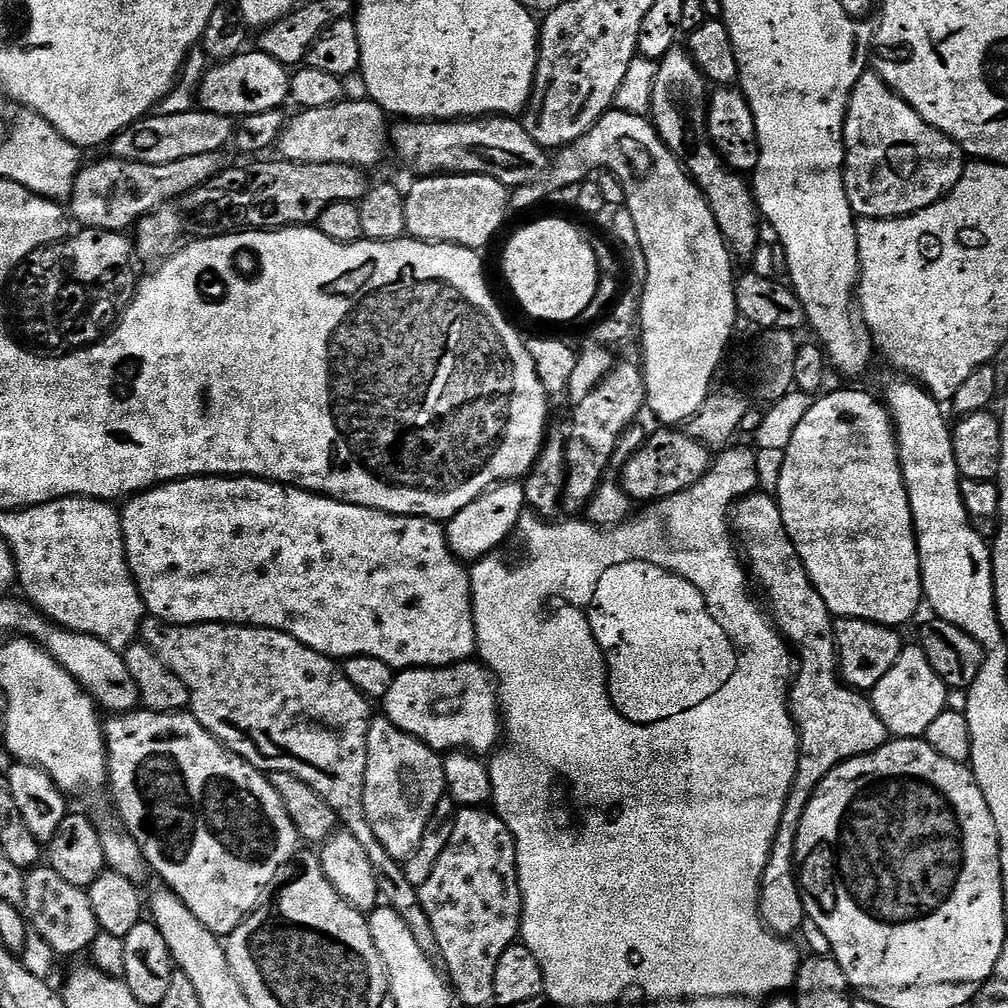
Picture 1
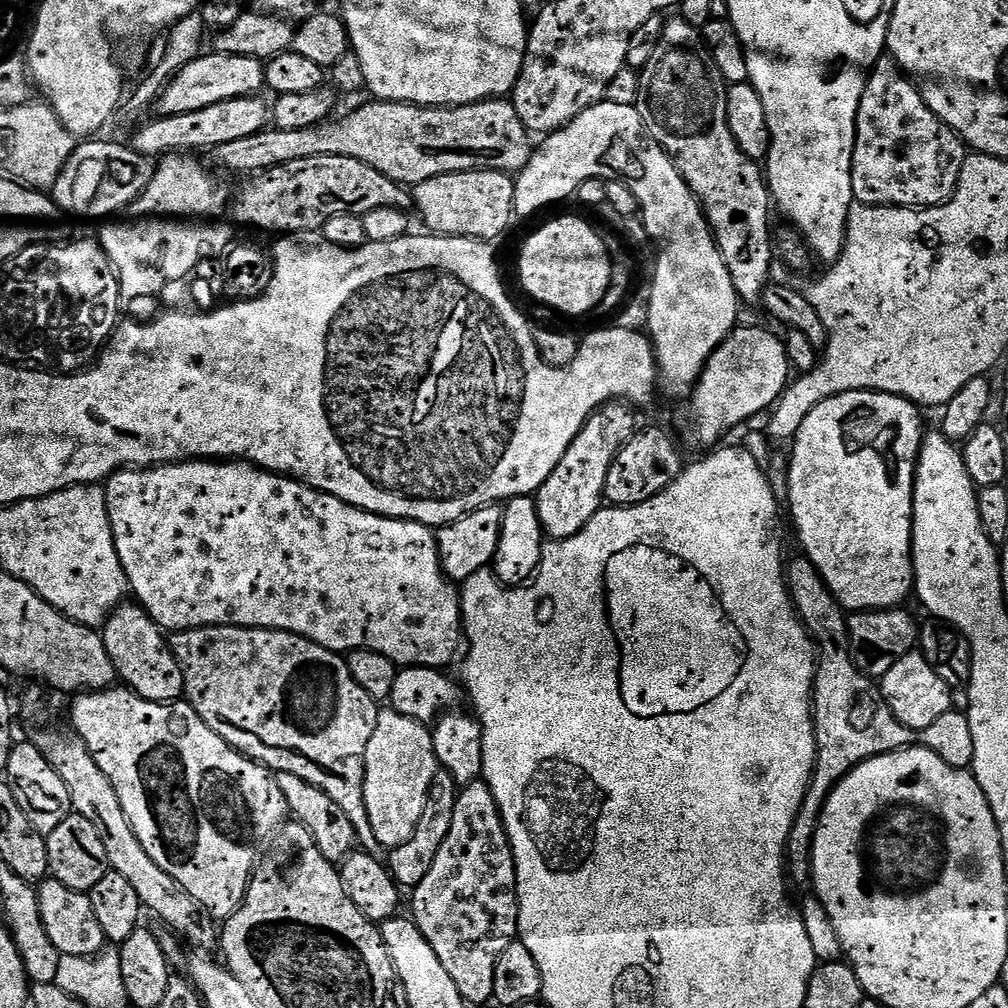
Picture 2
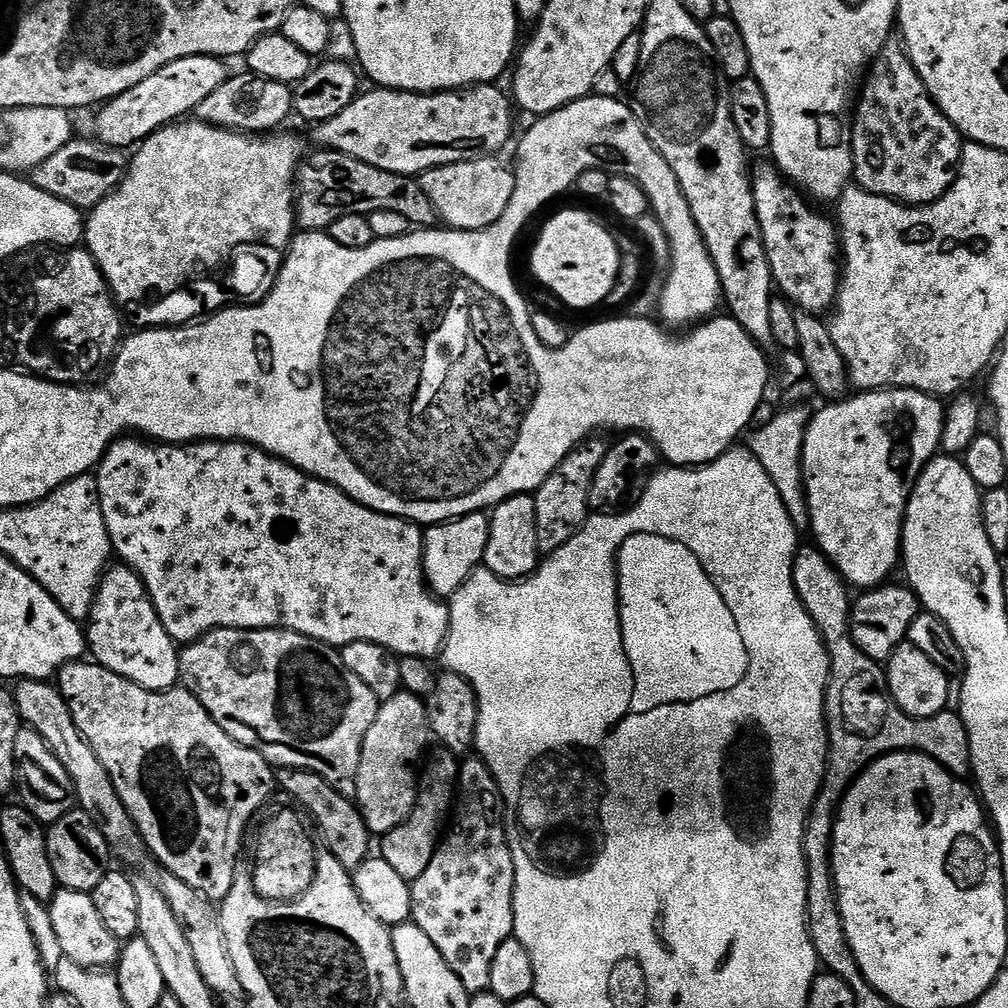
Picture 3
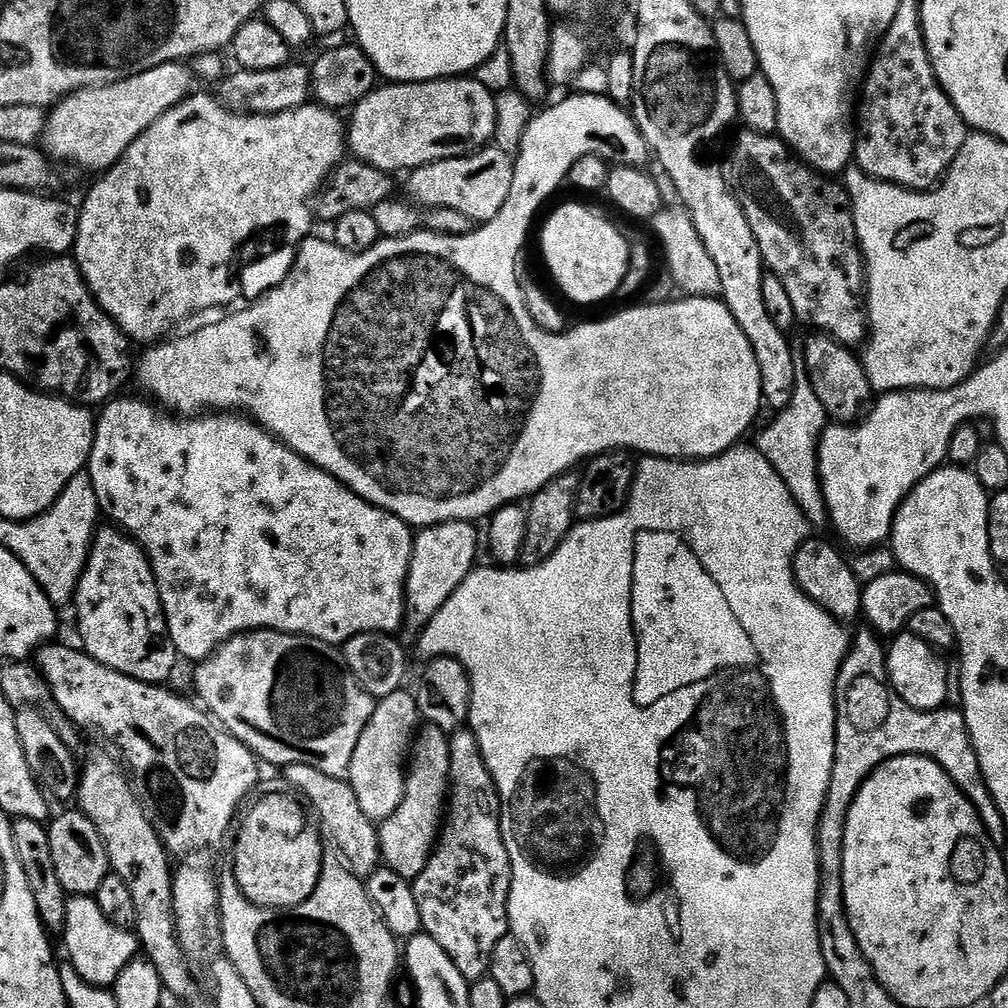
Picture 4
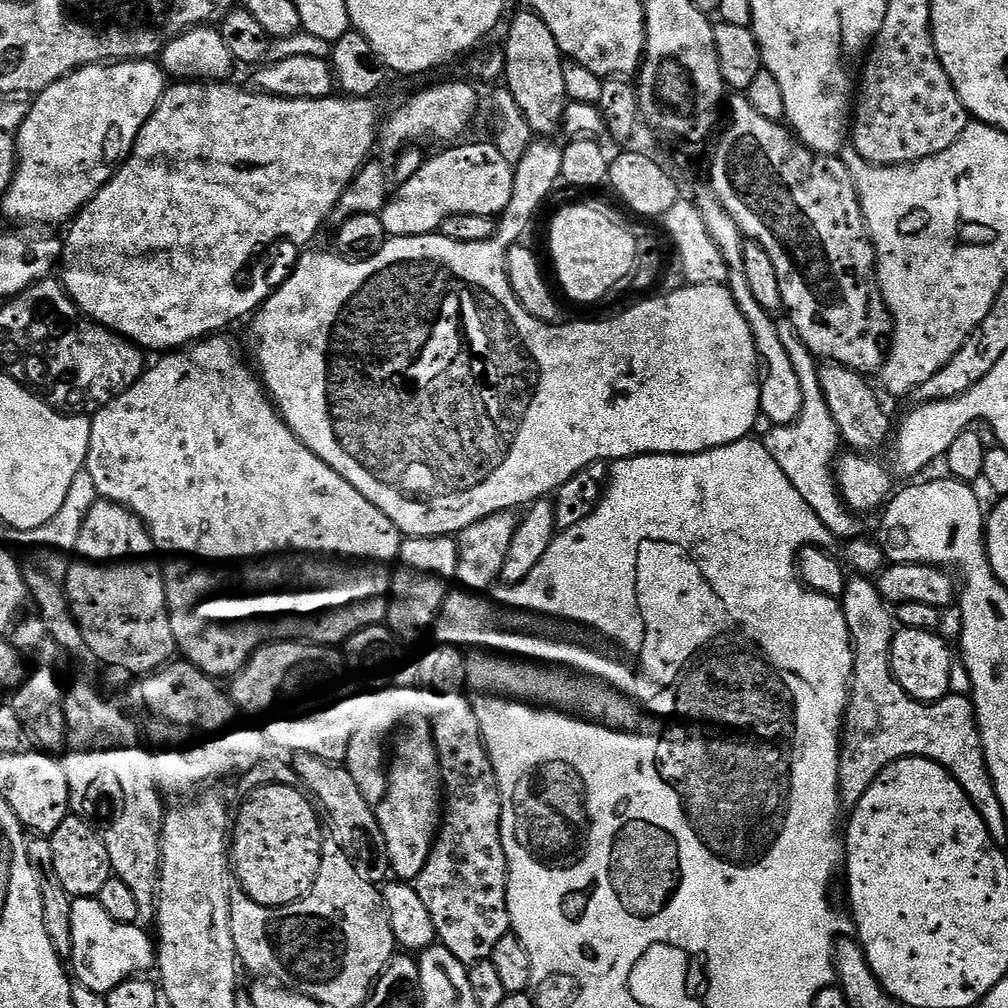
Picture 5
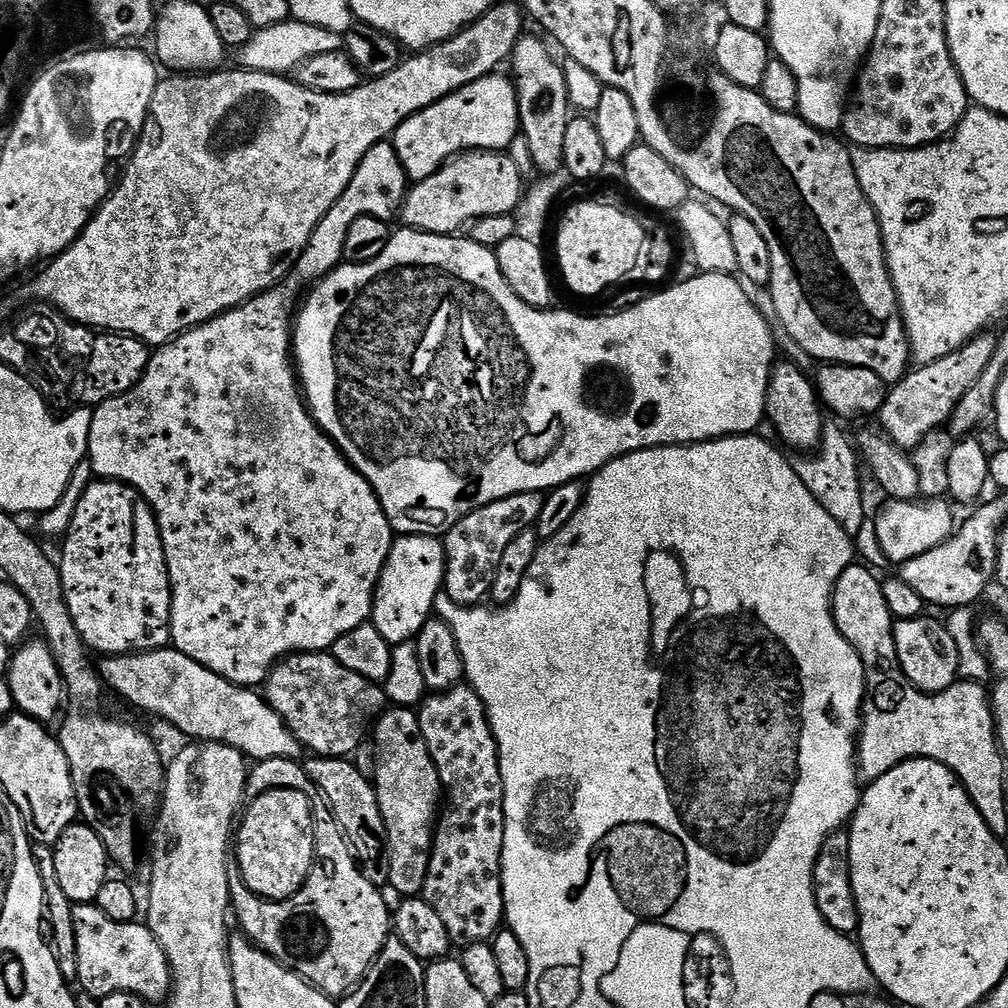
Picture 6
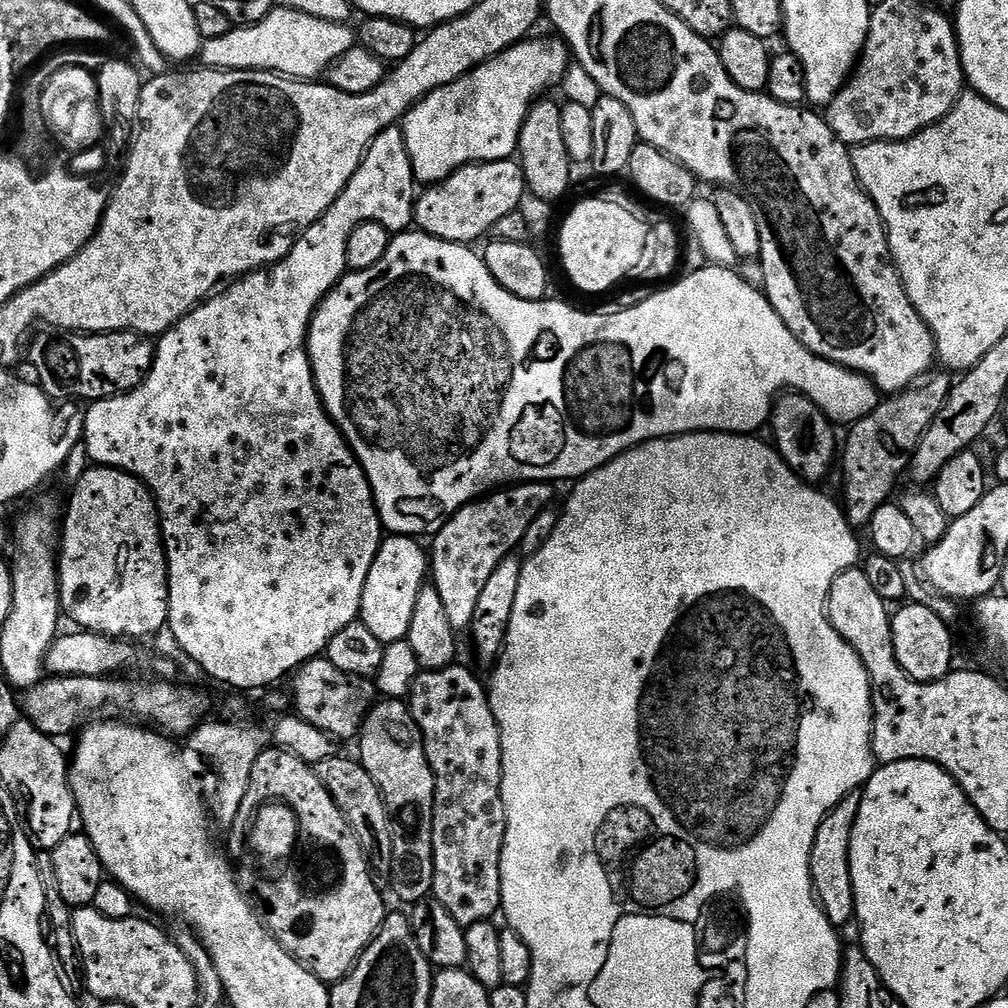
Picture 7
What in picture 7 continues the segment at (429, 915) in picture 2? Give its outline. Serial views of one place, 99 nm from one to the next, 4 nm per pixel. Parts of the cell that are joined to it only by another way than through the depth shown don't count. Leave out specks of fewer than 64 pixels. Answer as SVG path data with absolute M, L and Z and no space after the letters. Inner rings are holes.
M457 662L449 668L442 670L417 671L412 680L412 688L408 691L406 703L412 712L414 722L418 722L418 730L422 730L422 738L426 746L426 758L430 762L430 770L434 770L434 798L432 799L432 815L430 823L432 825L432 845L434 846L434 882L432 883L432 896L454 918L462 927L468 928L471 924L477 924L483 920L491 921L492 915L501 911L502 886L500 885L500 859L502 858L502 846L504 845L504 835L506 834L506 806L502 802L502 742L500 741L500 727L494 718L492 703L488 701L488 688L471 672L468 668L463 668L463 663Z

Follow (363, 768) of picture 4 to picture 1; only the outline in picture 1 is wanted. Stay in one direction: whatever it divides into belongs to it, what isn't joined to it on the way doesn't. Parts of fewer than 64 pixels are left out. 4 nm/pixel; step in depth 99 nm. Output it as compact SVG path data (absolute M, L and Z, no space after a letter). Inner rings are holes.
M380 714L368 731L364 809L374 830L374 838L386 846L395 860L409 860L426 834L426 826L440 800L445 799L444 761L441 753L426 746L416 736L403 732Z

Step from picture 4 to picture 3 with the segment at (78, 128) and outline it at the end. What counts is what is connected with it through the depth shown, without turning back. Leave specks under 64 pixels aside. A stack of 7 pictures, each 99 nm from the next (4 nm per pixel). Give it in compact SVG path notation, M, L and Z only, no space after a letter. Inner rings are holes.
M191 56L178 58L178 62L170 62L170 66L162 66L158 74L150 74L146 82L138 82L138 86L107 101L95 113L99 143L106 148L128 150L128 147L131 149L139 145L158 129L183 121L189 114L195 113L197 106L209 94L214 94L224 80L229 79L230 72L224 69L224 64L223 59L215 56Z

